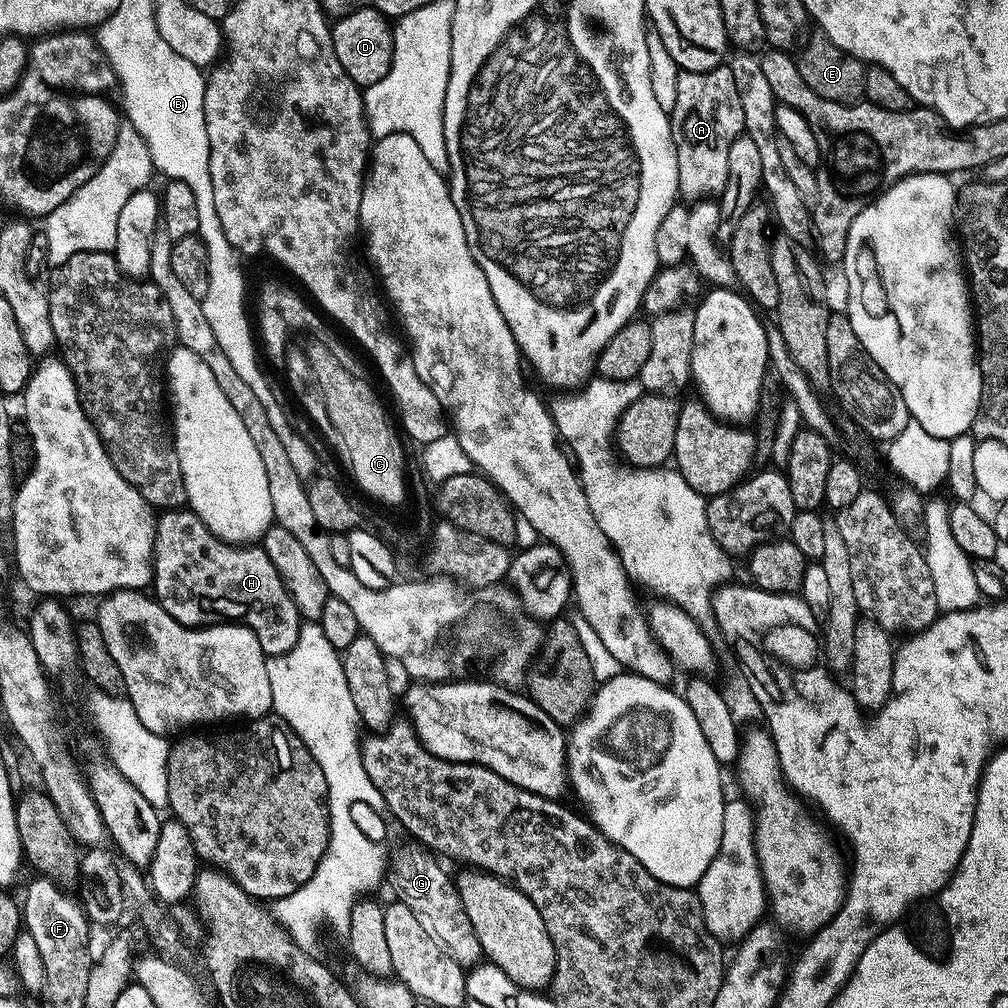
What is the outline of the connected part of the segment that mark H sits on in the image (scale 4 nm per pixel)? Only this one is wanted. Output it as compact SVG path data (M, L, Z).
M164 510L156 521L154 553L154 599L180 624L202 628L235 622L244 624L258 638L265 656L286 654L298 642L302 617L294 606L274 562L260 546L237 546L219 540L191 510Z

